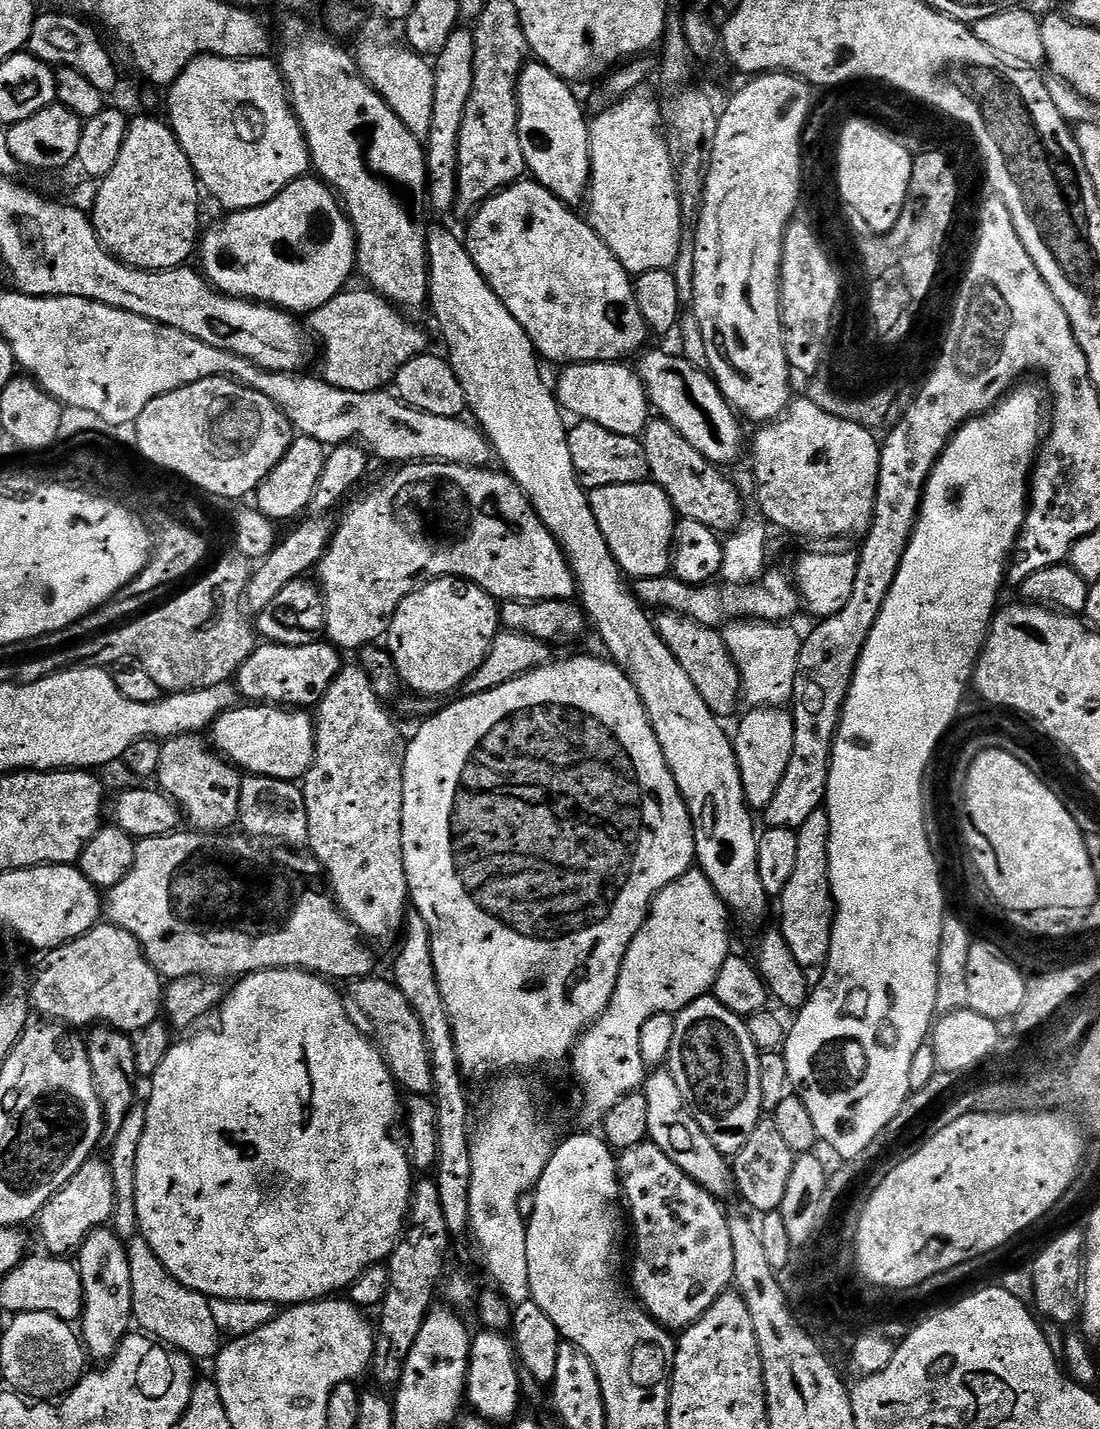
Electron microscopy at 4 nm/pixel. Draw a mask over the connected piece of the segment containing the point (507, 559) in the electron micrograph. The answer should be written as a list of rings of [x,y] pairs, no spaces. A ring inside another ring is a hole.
[[[408,462],[403,465],[404,468],[396,477],[392,484],[388,484],[384,489],[376,488],[373,492],[365,494],[361,500],[356,500],[348,508],[348,513],[341,518],[340,524],[335,525],[334,531],[329,539],[328,547],[324,549],[324,557],[319,562],[318,573],[320,572],[319,587],[322,589],[324,598],[324,628],[328,632],[327,639],[331,641],[336,648],[346,650],[353,648],[359,650],[364,645],[375,645],[377,641],[385,635],[386,618],[391,617],[396,607],[402,603],[411,592],[416,591],[418,579],[416,576],[427,577],[431,574],[433,577],[455,576],[462,580],[468,580],[471,584],[477,584],[481,590],[488,592],[497,601],[523,600],[531,602],[534,600],[567,600],[574,592],[574,577],[565,563],[566,557],[560,550],[560,545],[546,530],[546,526],[538,518],[538,514],[532,509],[532,504],[524,497],[524,491],[519,488],[511,476],[503,471],[491,472],[491,467],[467,468],[464,464],[442,464],[439,462]],[[532,560],[544,560],[532,572]]]

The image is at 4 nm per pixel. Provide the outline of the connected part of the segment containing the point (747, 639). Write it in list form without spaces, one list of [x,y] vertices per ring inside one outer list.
[[[732,622],[723,629],[728,653],[740,672],[740,682],[749,705],[784,706],[791,701],[802,636],[788,627],[792,626],[780,622]]]

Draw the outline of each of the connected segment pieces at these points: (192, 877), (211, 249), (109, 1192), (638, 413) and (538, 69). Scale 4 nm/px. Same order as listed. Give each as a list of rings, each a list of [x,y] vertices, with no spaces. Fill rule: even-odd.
[[[177,830],[168,836],[151,836],[140,840],[136,845],[134,866],[126,874],[126,878],[122,878],[122,882],[118,882],[118,886],[109,888],[106,892],[107,919],[116,927],[126,930],[140,943],[140,949],[144,951],[145,958],[152,963],[154,970],[161,978],[168,982],[187,976],[239,978],[267,968],[303,968],[305,972],[315,972],[316,975],[325,977],[332,982],[363,980],[364,977],[373,975],[372,952],[368,949],[371,947],[365,943],[352,923],[344,918],[344,913],[337,908],[331,891],[326,887],[326,873],[315,856],[287,846],[269,846],[267,843],[257,842],[247,834],[232,836],[233,834],[222,832],[184,831]]]
[[[305,174],[300,177],[300,179],[295,180],[290,186],[286,186],[283,188],[279,194],[273,198],[270,202],[266,202],[262,206],[258,206],[257,208],[247,208],[246,210],[242,210],[241,212],[228,212],[225,215],[225,220],[220,220],[217,222],[216,225],[213,226],[212,229],[205,231],[203,233],[202,239],[199,241],[198,244],[198,260],[200,256],[200,260],[204,263],[204,268],[202,267],[203,275],[206,277],[209,284],[212,285],[213,288],[217,288],[220,292],[225,292],[228,296],[238,296],[241,300],[255,300],[257,304],[272,304],[276,308],[282,308],[285,312],[291,312],[293,314],[301,314],[300,312],[304,312],[304,314],[310,314],[314,311],[315,308],[321,308],[322,306],[326,306],[326,302],[330,302],[330,298],[334,298],[338,295],[339,292],[345,287],[344,284],[347,282],[348,279],[351,278],[352,272],[354,276],[354,269],[356,268],[356,234],[352,231],[352,223],[348,221],[348,217],[336,195],[335,192],[332,191],[331,188],[328,187],[327,184],[324,183],[323,180],[317,178],[315,175],[312,174]]]
[[[90,1158],[42,1206],[34,1227],[40,1231],[40,1240],[44,1243],[43,1251],[53,1256],[67,1257],[79,1249],[82,1241],[95,1228],[103,1228],[111,1221],[114,1214],[114,1178],[110,1174],[107,1159]]]
[[[617,362],[569,364],[560,381],[554,384],[554,396],[565,413],[589,420],[614,434],[639,437],[650,419],[650,401],[644,384],[635,371]]]
[[[539,62],[525,63],[520,71],[519,80],[516,83],[516,104],[518,139],[522,146],[522,154],[525,156],[527,171],[531,179],[541,184],[550,194],[569,206],[585,199],[590,188],[591,177],[591,150],[588,146],[589,117],[584,117],[576,96],[572,93],[573,85],[554,74],[544,64]]]

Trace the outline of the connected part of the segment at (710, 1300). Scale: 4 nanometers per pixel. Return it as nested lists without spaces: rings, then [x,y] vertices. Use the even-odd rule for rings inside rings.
[[[645,1142],[633,1148],[623,1149],[618,1156],[618,1167],[622,1181],[622,1196],[626,1201],[627,1211],[630,1213],[630,1228],[631,1231],[632,1228],[636,1231],[636,1253],[632,1256],[632,1272],[630,1268],[631,1291],[634,1293],[636,1299],[643,1304],[646,1311],[650,1313],[663,1328],[669,1330],[683,1330],[688,1328],[691,1324],[696,1322],[698,1318],[702,1318],[702,1314],[706,1314],[706,1310],[710,1310],[710,1306],[714,1304],[722,1293],[729,1291],[730,1285],[733,1283],[734,1242],[730,1238],[728,1216],[726,1212],[720,1209],[721,1201],[717,1199],[717,1197],[710,1195],[705,1188],[698,1186],[685,1172],[678,1170],[678,1166],[674,1166],[674,1162],[670,1162],[670,1158],[666,1158],[666,1154],[662,1154],[662,1150],[658,1150],[658,1146],[654,1146],[651,1142]]]

